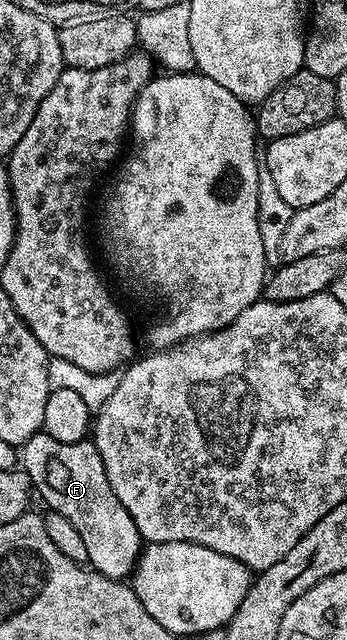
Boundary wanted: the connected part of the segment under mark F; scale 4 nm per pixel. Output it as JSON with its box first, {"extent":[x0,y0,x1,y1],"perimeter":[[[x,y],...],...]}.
{"extent":[22,430,142,581],"perimeter":[[[43,430],[38,431],[22,445],[22,470],[28,475],[35,495],[41,496],[51,511],[74,522],[74,530],[78,530],[86,546],[92,571],[111,580],[127,581],[142,551],[140,531],[126,506],[118,502],[95,443],[88,438],[77,444],[54,442]]]}

